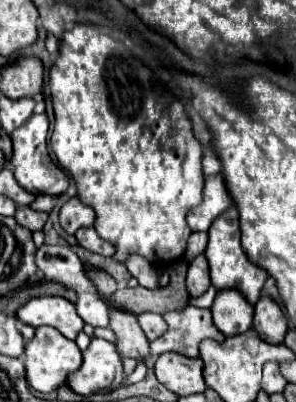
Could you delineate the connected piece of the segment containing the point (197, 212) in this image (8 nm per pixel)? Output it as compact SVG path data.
M209 175L205 177L205 187L203 187L203 201L189 209L187 213L187 223L191 231L207 231L211 223L231 205L231 195L227 193L223 175Z

